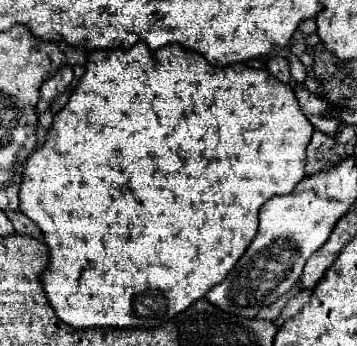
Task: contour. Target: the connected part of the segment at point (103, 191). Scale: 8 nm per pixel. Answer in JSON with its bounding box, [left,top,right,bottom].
[20,41,314,329]

